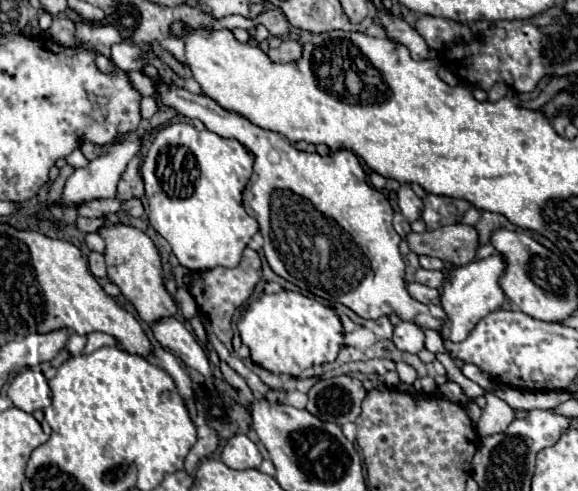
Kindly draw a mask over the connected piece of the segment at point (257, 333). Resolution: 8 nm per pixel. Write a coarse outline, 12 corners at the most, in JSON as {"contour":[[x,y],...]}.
{"contour":[[286,290],[238,322],[250,358],[300,376],[344,344],[332,308]]}

